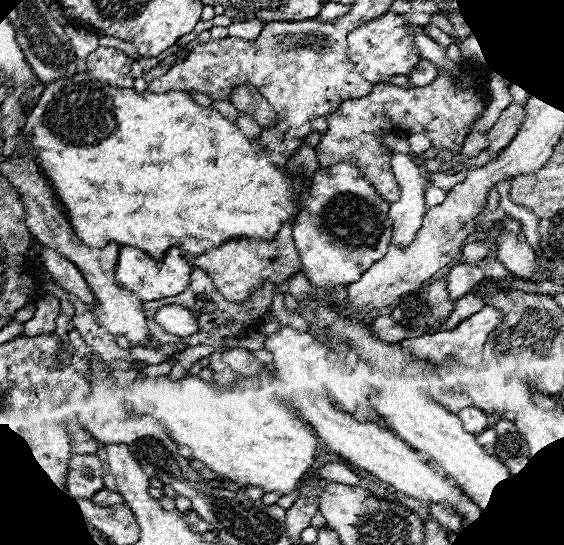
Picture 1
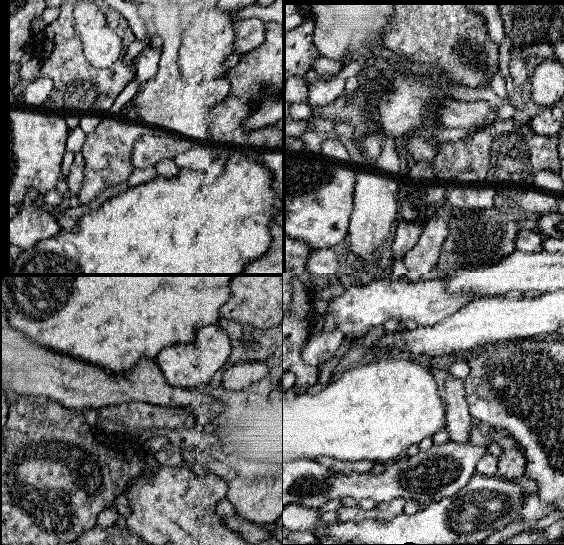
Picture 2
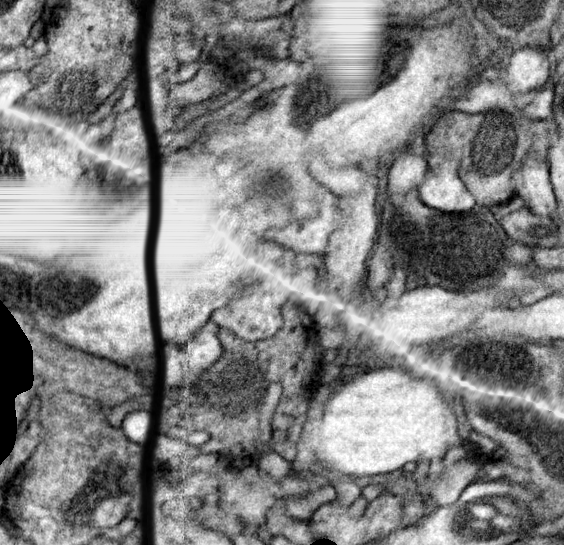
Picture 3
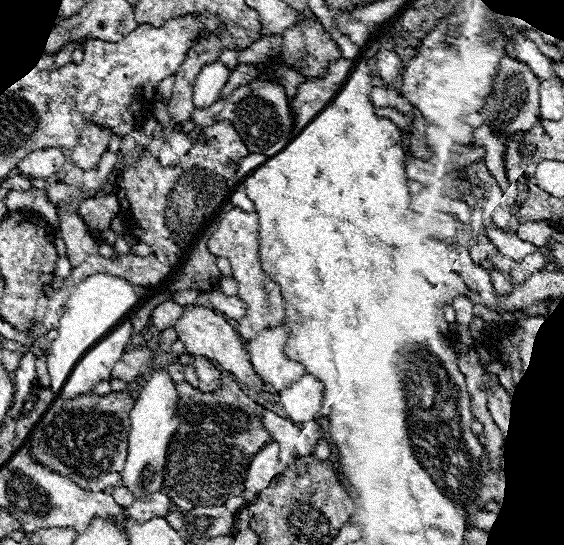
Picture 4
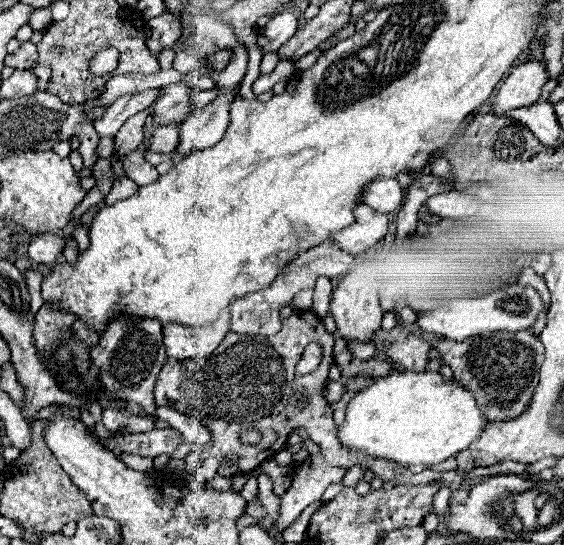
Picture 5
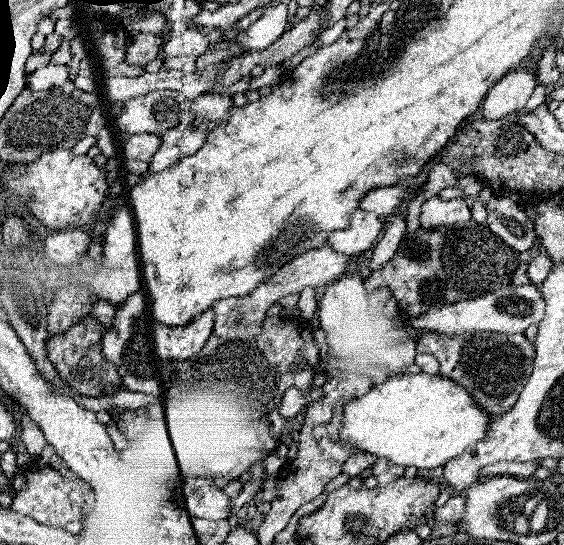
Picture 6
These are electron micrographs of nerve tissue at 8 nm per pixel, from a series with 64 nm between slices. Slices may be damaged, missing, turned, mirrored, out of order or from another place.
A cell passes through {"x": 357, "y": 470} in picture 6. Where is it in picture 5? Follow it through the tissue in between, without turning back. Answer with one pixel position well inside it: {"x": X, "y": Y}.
{"x": 356, "y": 475}

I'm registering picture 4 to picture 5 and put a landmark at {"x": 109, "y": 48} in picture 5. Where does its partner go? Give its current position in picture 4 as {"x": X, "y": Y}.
{"x": 561, "y": 189}

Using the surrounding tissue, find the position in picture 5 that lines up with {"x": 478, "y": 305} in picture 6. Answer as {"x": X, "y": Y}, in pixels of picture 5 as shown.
{"x": 484, "y": 303}

